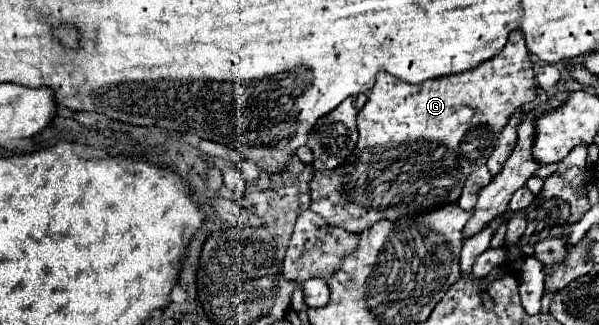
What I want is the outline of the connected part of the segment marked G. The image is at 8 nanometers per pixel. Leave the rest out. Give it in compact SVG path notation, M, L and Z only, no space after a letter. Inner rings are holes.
M520 30L510 34L508 44L498 56L466 74L436 78L422 84L408 84L390 74L378 74L364 108L356 116L358 142L344 164L324 172L324 190L312 190L312 210L322 210L330 226L340 226L346 232L362 232L382 218L394 222L402 216L426 214L458 202L468 174L486 162L494 136L506 124L506 118L510 118L518 106L534 98L536 82L532 62ZM330 180L338 180L338 198L330 188Z

